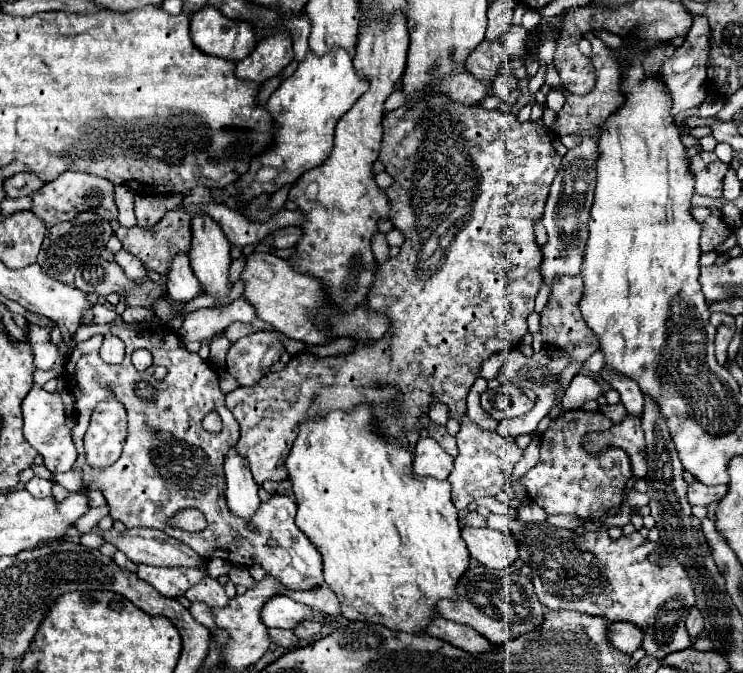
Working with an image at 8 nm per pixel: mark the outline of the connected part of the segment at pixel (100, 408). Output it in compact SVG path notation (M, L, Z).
M118 399L100 401L90 419L90 427L84 435L86 461L90 467L112 465L126 441L126 411Z

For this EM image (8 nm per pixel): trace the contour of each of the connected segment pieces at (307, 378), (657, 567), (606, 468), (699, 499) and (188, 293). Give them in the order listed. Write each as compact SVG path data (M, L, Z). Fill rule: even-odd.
M436 95L436 97L426 97L422 103L418 103L412 109L400 107L390 111L384 121L384 139L382 139L382 149L380 149L380 161L386 165L386 173L390 173L396 181L394 185L390 185L388 189L384 189L384 193L390 199L390 207L392 207L392 215L390 221L396 225L396 229L400 229L406 237L404 245L400 247L400 255L390 259L388 263L378 265L376 269L376 277L374 277L374 285L368 293L368 309L374 313L384 313L390 319L390 329L388 333L372 343L362 343L356 341L354 343L354 351L346 353L346 355L338 355L338 357L326 357L326 359L318 359L312 353L300 353L296 357L292 357L288 361L288 365L282 371L264 375L260 379L260 383L252 385L252 387L236 387L232 393L226 395L226 407L232 411L234 419L240 425L240 439L236 445L236 451L248 459L254 481L258 485L262 485L264 481L284 481L288 479L288 471L286 471L286 459L290 455L292 443L296 439L298 427L300 423L304 423L308 417L324 417L330 411L354 411L358 405L368 403L368 407L374 413L374 431L388 439L388 441L400 441L402 445L416 445L416 441L420 439L420 417L430 411L432 403L444 403L448 407L448 417L456 419L460 423L460 431L456 435L458 441L458 457L454 459L454 469L448 477L448 483L452 485L452 503L456 505L456 509L466 509L466 505L470 501L474 501L476 497L484 497L484 495L498 495L504 489L504 483L508 479L508 475L512 473L516 461L522 457L522 449L514 443L514 439L500 435L498 431L484 431L480 429L476 423L472 423L466 415L466 397L470 387L474 385L474 381L480 377L480 367L482 363L494 355L494 353L502 353L502 351L510 351L512 347L516 347L520 343L520 339L526 335L528 327L526 327L526 317L528 313L534 309L534 297L540 289L540 247L536 245L534 239L534 225L542 219L544 215L544 203L548 199L548 189L556 177L556 171L560 167L560 161L568 149L560 143L560 137L556 135L556 131L548 129L542 123L534 123L534 121L526 121L520 123L514 115L504 113L500 109L492 109L486 111L480 105L460 105L460 103L452 103L450 99L446 99L444 95Z
M488 515L486 527L502 531L504 535L512 535L518 543L520 561L532 569L532 583L538 599L548 609L572 609L580 613L590 613L596 617L604 617L608 621L626 621L644 631L642 649L652 657L666 657L668 653L692 647L692 639L684 627L690 607L696 601L694 587L688 579L684 567L668 555L666 547L660 543L652 543L642 537L638 531L632 535L622 535L620 539L610 539L606 533L606 525L602 525L596 533L578 535L576 531L566 531L552 527L550 523L526 523L510 515Z
M564 411L550 421L550 427L542 433L540 461L522 477L522 485L528 497L538 503L548 515L570 513L580 519L602 519L610 507L622 505L622 491L632 477L630 459L620 448L611 447L602 455L590 455L584 451L582 441L588 433L600 433L610 429L612 421L600 411Z
M694 481L690 487L688 487L688 501L690 505L710 505L718 499L722 499L722 495L726 493L726 487L706 487L698 481Z
M176 255L176 259L172 259L172 269L168 271L166 277L168 277L166 279L166 289L168 289L170 301L188 303L194 297L198 297L200 283L190 269L188 255Z

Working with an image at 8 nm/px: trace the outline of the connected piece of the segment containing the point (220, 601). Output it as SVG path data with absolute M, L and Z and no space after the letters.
M206 573L204 579L188 591L188 601L200 601L212 609L218 609L218 607L226 607L230 599L226 597L224 587L218 583L218 579Z

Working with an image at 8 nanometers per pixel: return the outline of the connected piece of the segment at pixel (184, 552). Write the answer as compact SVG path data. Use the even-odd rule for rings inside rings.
M114 527L102 531L102 539L112 543L134 563L148 563L160 567L204 567L206 561L200 559L188 545L170 539L158 529L126 529L116 531Z

